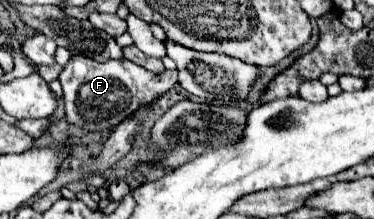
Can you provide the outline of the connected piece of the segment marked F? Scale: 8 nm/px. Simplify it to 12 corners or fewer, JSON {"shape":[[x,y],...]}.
{"shape":[[76,54],[58,80],[66,122],[118,126],[178,72]]}

